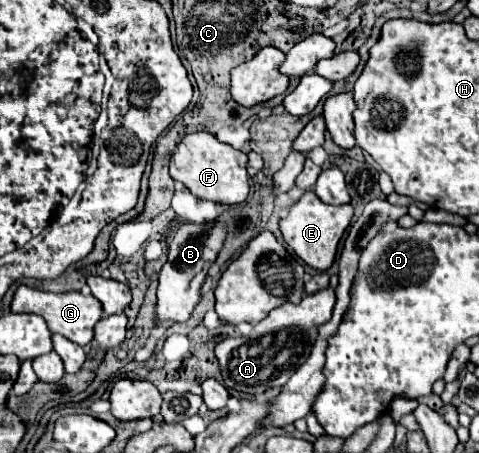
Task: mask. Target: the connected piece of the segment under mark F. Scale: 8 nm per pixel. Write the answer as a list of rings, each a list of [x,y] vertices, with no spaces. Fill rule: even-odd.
[[[196,131],[184,135],[176,145],[170,159],[170,175],[172,179],[184,183],[198,199],[210,199],[224,205],[236,205],[246,201],[248,197],[248,173],[246,173],[248,157],[242,151],[218,141],[208,131]]]

